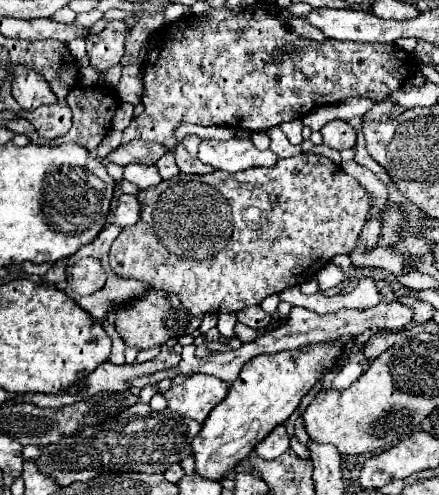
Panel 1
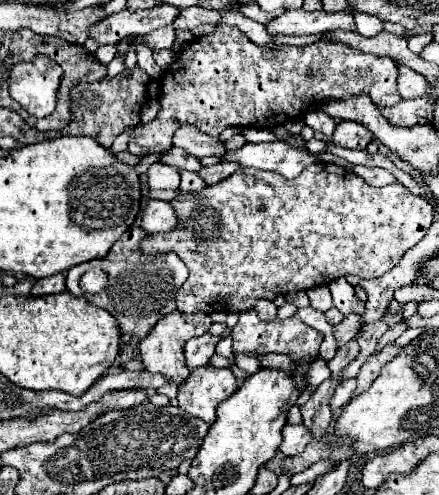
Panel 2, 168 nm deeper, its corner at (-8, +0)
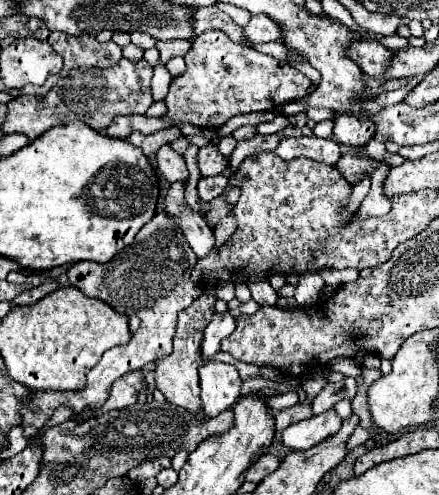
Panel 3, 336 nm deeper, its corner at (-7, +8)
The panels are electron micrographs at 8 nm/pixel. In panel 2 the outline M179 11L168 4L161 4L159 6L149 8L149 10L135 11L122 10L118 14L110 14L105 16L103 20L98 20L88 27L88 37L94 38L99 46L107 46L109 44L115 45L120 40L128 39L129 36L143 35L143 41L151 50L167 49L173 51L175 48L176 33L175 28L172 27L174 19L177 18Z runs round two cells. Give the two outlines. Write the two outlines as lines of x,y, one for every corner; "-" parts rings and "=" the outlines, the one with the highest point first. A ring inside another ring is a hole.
168,4
135,12
122,10
89,25
88,37
94,38
99,46
115,45
131,35
145,35
152,30
173,24
178,13
176,8
=
172,25
163,26
162,28
152,30
152,32
143,35
143,41
145,41
151,50
167,49
173,51
175,48
176,33
177,31
175,31

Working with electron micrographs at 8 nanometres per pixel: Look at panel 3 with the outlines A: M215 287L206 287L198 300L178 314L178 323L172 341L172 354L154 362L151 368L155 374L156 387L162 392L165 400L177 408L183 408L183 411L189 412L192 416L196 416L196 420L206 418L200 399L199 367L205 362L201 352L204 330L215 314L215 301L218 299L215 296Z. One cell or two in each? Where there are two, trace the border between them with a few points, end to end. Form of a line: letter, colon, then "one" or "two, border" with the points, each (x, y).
A: one

